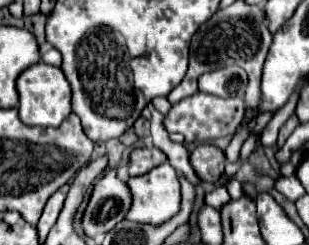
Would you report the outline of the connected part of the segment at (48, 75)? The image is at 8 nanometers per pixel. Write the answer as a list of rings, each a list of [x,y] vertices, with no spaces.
[[[39,62],[27,68],[17,78],[17,92],[19,92],[19,120],[27,126],[61,126],[61,122],[71,114],[71,86],[65,80],[65,74],[57,66],[49,66]]]

